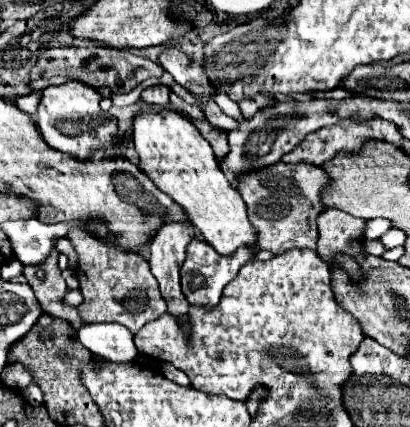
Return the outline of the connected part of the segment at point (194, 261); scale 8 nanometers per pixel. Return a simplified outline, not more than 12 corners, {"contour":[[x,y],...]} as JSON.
{"contour":[[194,236],[180,284],[186,300],[214,306],[222,288],[252,260],[240,246],[222,256]]}

